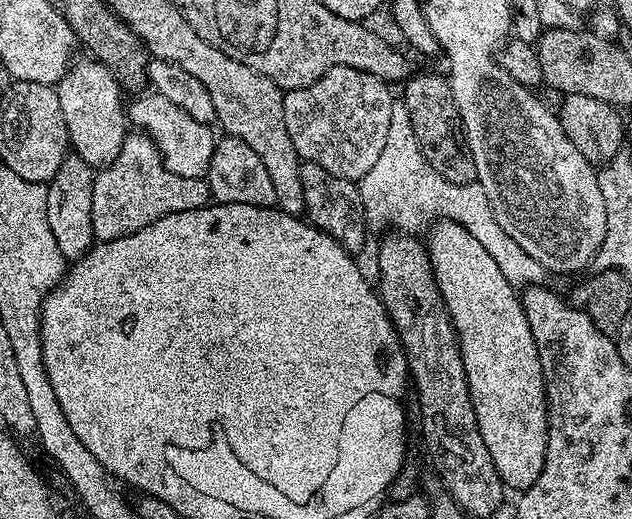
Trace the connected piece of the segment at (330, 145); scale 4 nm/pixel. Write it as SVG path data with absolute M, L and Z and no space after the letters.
M335 67L318 77L314 85L287 92L284 96L286 133L290 133L290 141L294 141L297 156L305 163L322 165L322 169L343 179L358 181L370 173L374 161L378 161L382 148L386 146L386 132L390 129L390 113L394 102L391 90L393 88L385 80L371 75L369 71Z

